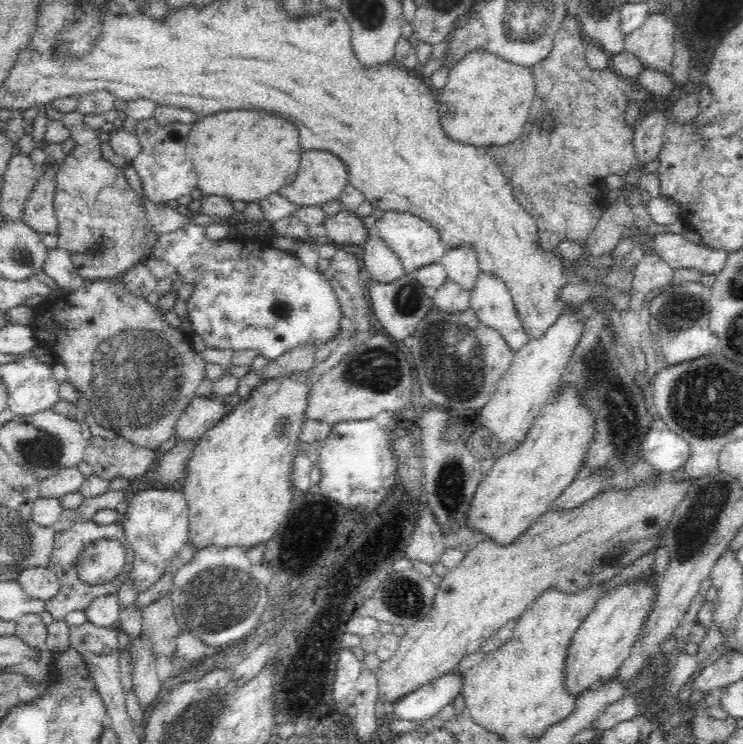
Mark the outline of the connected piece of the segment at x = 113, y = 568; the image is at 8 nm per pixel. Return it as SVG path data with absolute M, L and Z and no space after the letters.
M100 538L84 545L75 562L80 580L97 586L119 575L124 565L124 547L112 538Z

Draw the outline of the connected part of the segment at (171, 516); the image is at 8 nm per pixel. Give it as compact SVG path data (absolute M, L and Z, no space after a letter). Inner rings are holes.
M179 487L166 489L150 488L133 490L128 498L128 506L122 527L134 551L133 568L129 578L135 590L146 592L164 574L170 561L188 541L189 508L183 491Z

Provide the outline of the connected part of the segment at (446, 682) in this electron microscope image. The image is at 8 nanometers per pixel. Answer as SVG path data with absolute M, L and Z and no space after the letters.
M454 670L409 692L392 705L390 718L425 722L437 715L463 690L463 676L464 673Z

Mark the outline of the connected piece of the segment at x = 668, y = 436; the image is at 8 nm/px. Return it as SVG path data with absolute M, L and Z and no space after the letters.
M653 420L644 442L645 461L661 474L670 474L690 458L690 447L684 438L669 428L660 428L660 420Z

